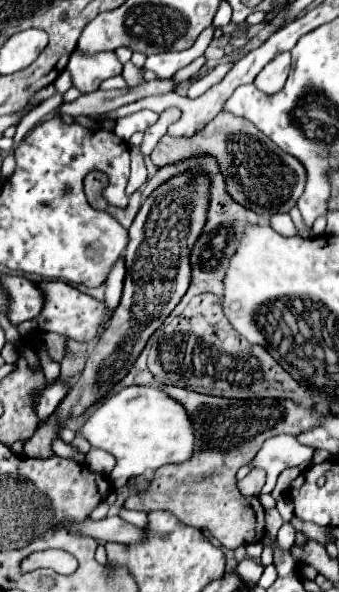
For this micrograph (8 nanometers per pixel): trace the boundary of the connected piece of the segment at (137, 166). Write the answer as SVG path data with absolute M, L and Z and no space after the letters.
M131 145L129 147L130 153L130 175L129 183L127 183L127 195L135 193L145 181L147 181L147 169L145 169L145 163L143 163L143 153L139 147Z

